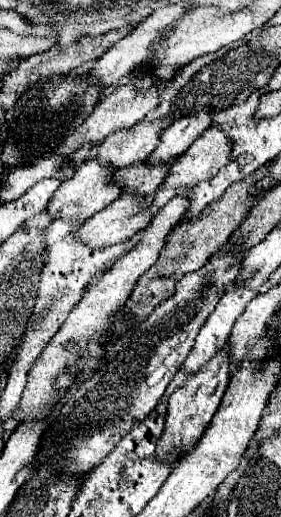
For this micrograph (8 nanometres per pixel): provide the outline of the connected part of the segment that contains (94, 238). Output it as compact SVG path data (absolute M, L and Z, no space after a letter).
M121 194L117 202L83 222L73 236L95 250L121 244L149 224L151 218L147 214L147 202L149 198L145 202L137 202L137 198L129 198L129 194Z

